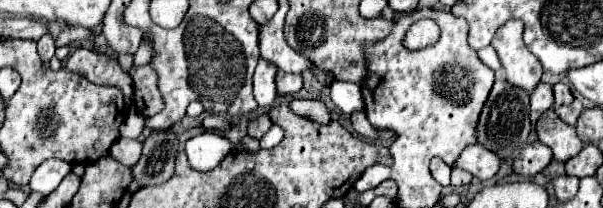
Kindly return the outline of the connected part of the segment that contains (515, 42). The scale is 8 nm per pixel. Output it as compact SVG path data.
M513 18L505 22L495 32L491 46L499 54L499 60L501 60L501 66L505 68L509 84L521 86L523 90L531 92L541 82L543 66L523 42L523 22L521 20Z

